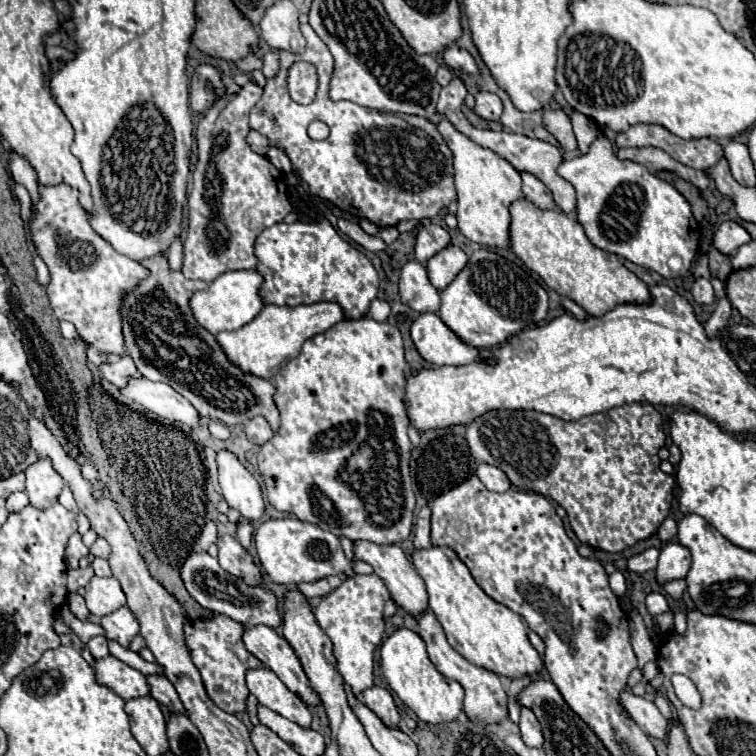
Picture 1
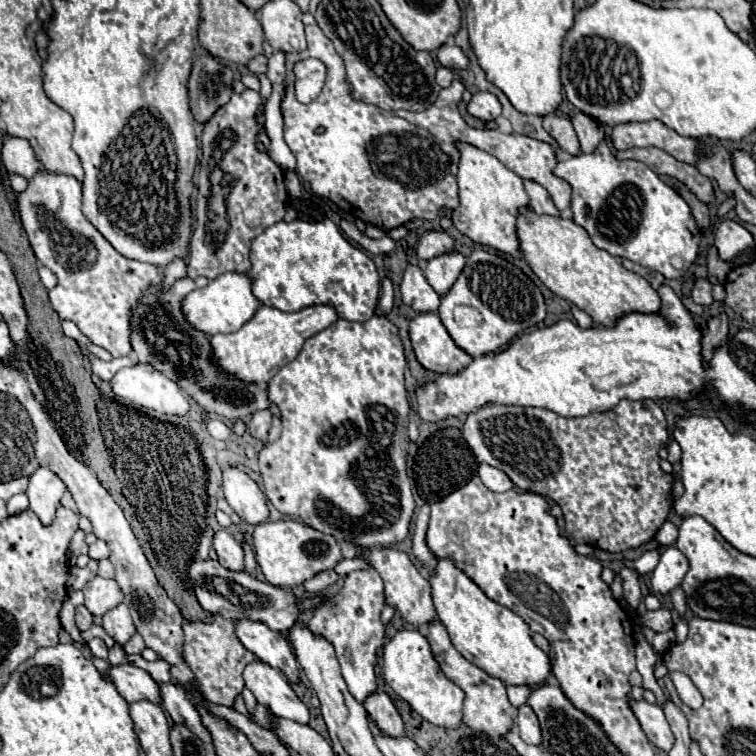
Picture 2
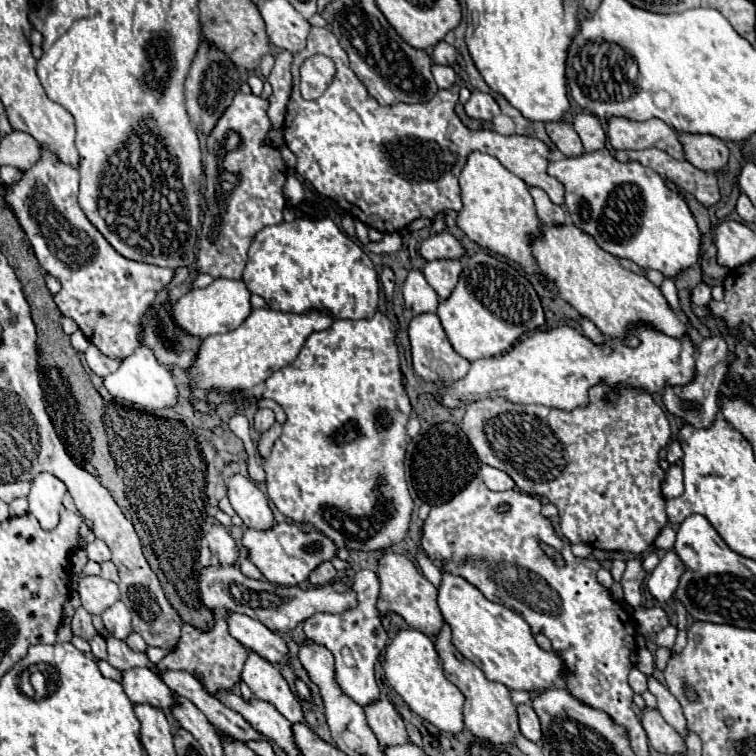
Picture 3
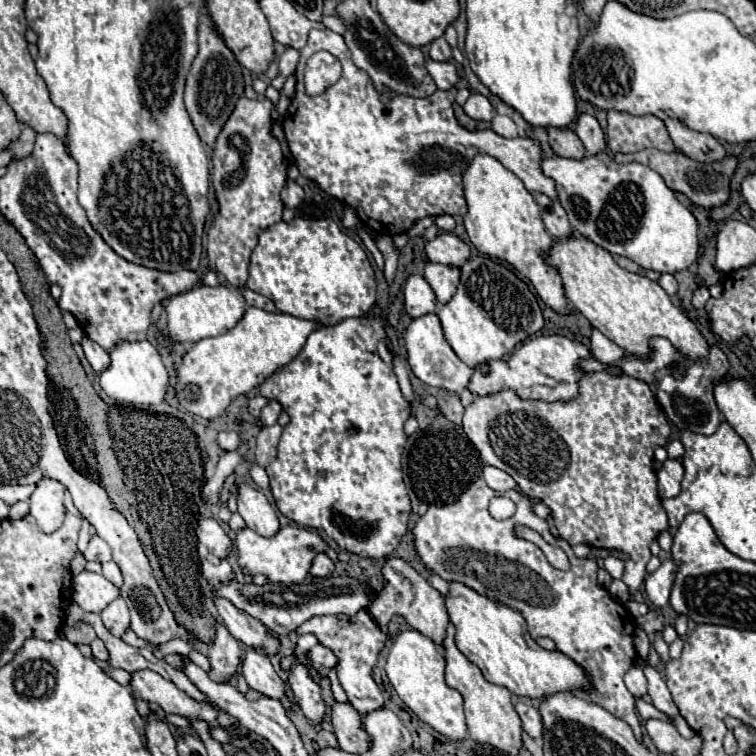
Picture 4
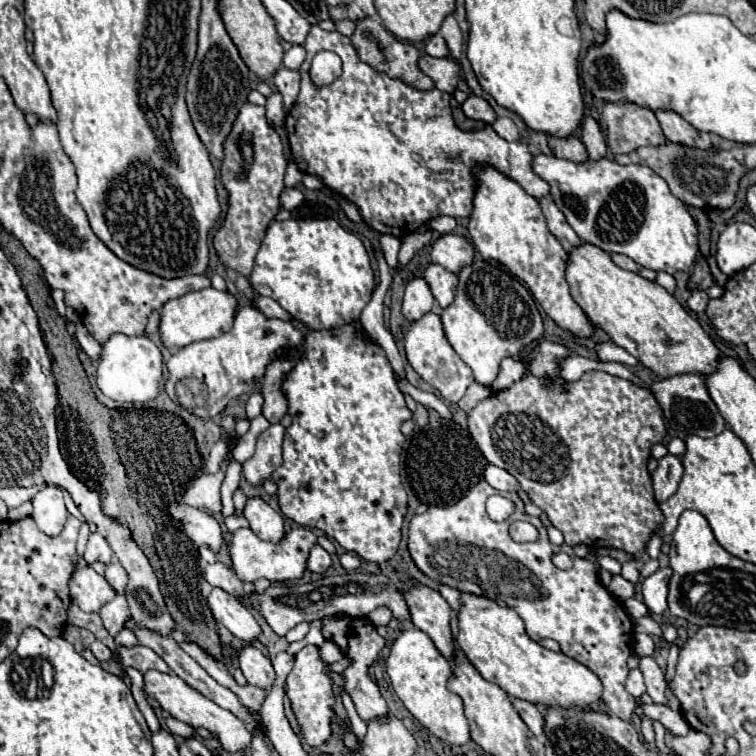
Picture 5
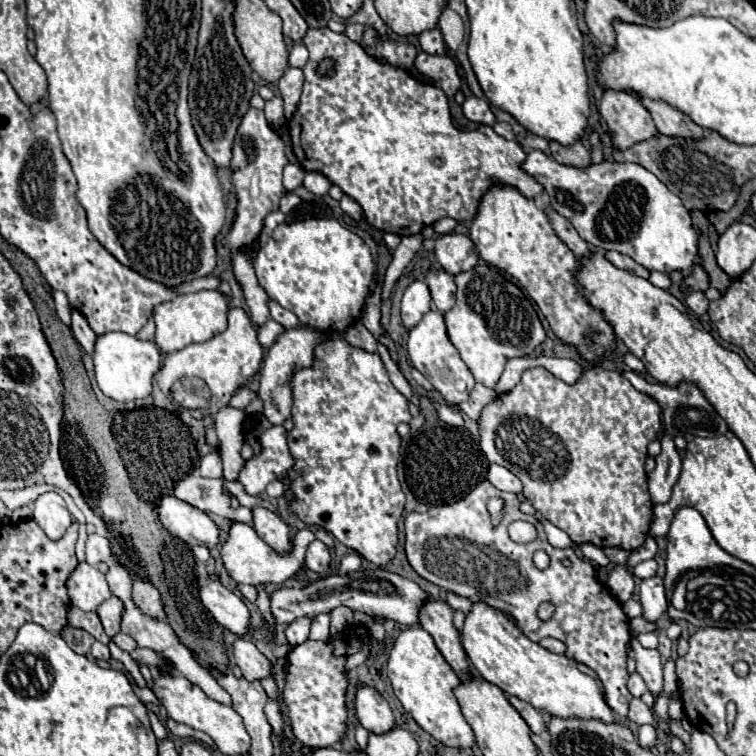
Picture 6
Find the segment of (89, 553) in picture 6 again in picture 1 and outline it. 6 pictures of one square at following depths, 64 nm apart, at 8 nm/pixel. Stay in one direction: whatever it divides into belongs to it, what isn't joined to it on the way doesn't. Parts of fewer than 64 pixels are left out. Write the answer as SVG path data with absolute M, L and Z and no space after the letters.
M98 538L92 546L90 546L90 554L92 556L100 556L100 558L108 558L110 556L110 546L104 538Z

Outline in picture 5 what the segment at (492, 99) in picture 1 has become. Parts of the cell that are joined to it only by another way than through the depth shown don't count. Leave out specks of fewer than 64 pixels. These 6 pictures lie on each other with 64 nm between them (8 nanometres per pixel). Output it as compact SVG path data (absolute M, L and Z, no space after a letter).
M474 94L468 96L468 100L462 104L462 110L472 120L480 120L480 122L486 122L486 124L492 124L496 120L492 106L484 98L474 96Z

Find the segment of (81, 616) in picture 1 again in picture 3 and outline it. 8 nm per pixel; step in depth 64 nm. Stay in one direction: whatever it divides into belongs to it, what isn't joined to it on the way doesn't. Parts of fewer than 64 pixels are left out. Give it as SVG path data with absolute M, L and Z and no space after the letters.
M78 608L76 614L74 614L74 618L72 618L72 634L80 636L80 638L84 638L88 642L96 636L96 630L92 626L90 614L84 608Z

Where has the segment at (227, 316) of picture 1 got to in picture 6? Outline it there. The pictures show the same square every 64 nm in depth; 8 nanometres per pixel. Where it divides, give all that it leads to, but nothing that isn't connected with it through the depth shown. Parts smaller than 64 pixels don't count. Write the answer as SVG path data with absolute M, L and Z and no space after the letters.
M200 290L194 294L178 294L174 300L158 304L152 312L152 318L156 322L156 332L154 332L154 344L162 352L176 352L182 350L190 344L196 342L206 342L212 336L220 334L226 330L226 312L228 304L218 290Z

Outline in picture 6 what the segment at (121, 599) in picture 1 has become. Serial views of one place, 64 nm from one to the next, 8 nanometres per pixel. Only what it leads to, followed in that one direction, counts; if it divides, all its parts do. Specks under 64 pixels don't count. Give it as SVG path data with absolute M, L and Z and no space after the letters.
M80 562L76 566L76 570L66 580L66 588L68 588L70 604L84 612L96 610L100 602L112 596L104 574L86 562Z

